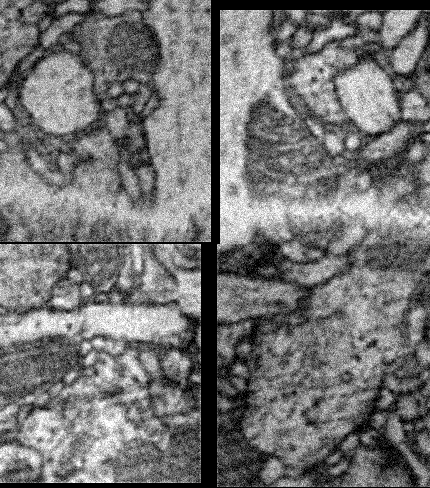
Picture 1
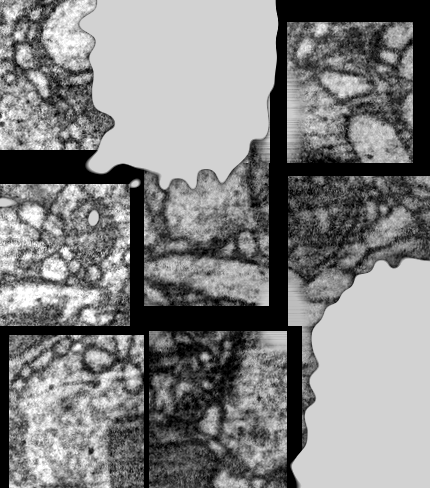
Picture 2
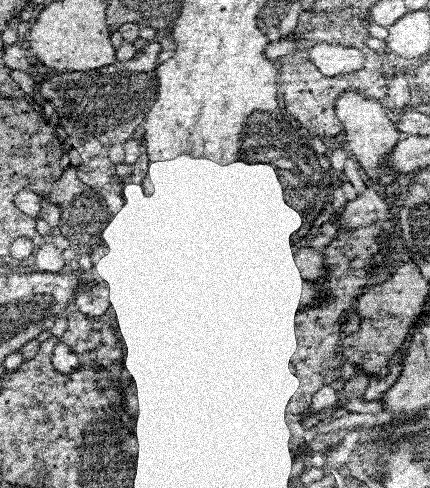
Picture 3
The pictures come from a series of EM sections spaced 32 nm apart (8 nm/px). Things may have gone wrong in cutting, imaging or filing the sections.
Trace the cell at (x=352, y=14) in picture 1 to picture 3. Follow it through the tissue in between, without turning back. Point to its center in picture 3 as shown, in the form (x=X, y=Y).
(x=387, y=12)

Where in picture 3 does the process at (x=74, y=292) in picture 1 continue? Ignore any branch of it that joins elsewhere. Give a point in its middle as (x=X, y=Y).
(x=49, y=260)

